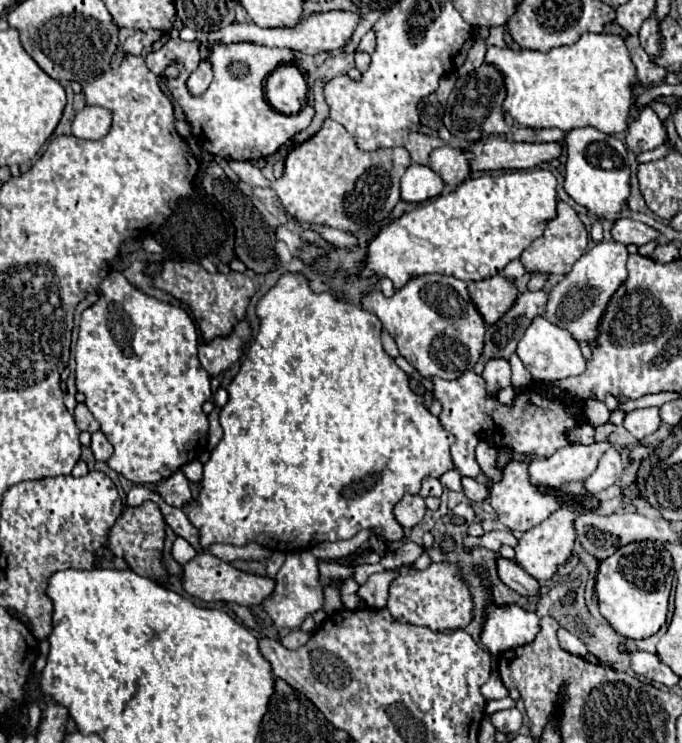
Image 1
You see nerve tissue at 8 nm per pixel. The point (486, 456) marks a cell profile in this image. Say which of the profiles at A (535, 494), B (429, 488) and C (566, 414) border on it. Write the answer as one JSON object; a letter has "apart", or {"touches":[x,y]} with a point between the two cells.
{"A":{"touches":[500,479]},"B":"apart","C":{"touches":[475,452]}}

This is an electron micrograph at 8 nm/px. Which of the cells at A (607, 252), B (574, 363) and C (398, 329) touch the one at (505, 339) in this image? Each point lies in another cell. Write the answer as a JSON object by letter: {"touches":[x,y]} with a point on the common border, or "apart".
{"A":{"touches":[545,304]},"B":{"touches":[525,330]},"C":{"touches":[483,341]}}

